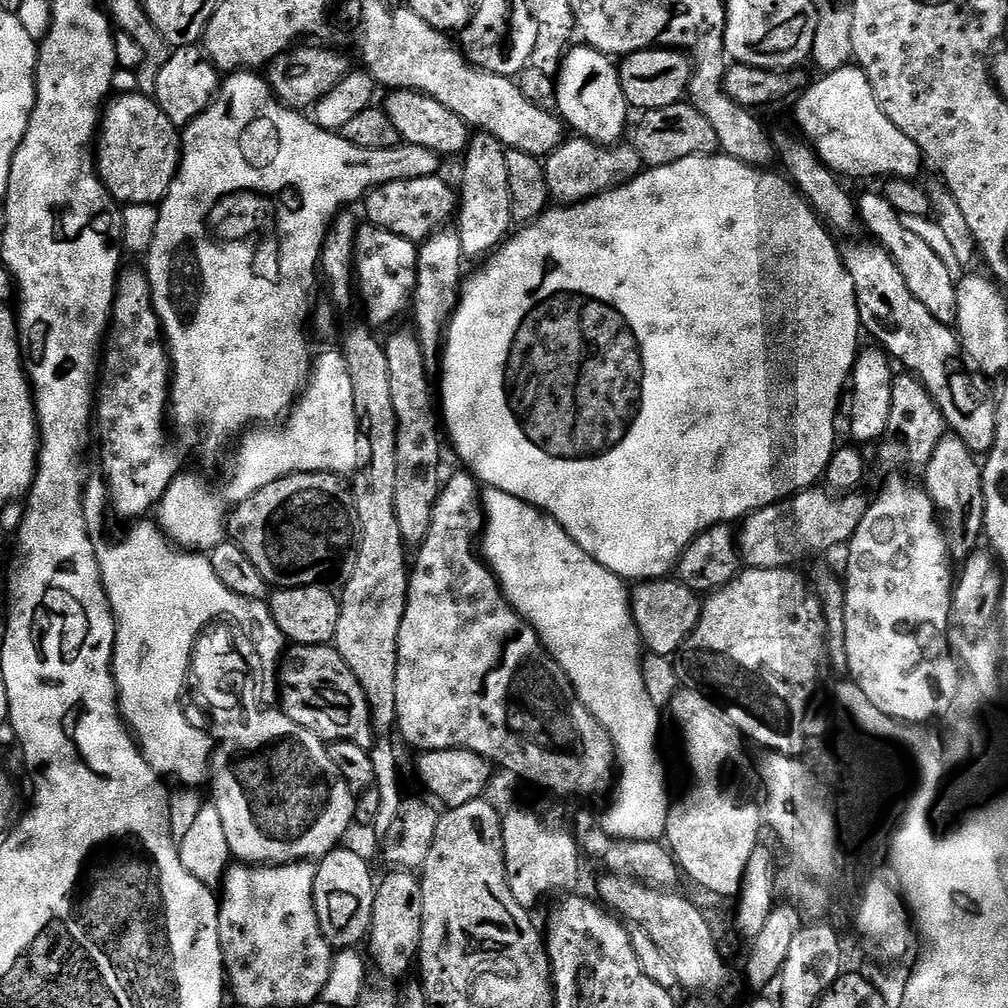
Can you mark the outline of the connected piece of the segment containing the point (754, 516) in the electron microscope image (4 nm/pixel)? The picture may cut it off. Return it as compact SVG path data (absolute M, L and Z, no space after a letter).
M813 486L751 512L738 528L743 563L750 568L790 568L799 565L799 560L811 552L828 552L839 544L840 547L847 545L870 503L869 497L860 495L833 494L823 487Z

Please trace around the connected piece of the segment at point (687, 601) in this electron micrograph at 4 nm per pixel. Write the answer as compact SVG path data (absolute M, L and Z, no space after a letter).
M676 578L645 580L631 589L632 617L640 632L643 647L648 652L675 657L679 648L687 645L688 637L698 626L702 600Z

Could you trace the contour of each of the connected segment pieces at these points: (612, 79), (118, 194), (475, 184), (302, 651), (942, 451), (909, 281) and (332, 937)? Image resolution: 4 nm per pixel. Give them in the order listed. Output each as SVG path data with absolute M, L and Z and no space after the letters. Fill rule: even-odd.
M587 46L569 47L564 55L556 81L556 106L561 121L572 128L577 137L596 144L615 146L625 139L630 105L622 94L619 67L613 57Z
M133 90L114 100L103 109L98 129L100 180L121 205L159 205L166 198L180 168L181 133L177 125L162 114L151 95Z
M477 131L469 139L463 153L464 173L458 188L458 215L454 220L456 233L462 238L462 250L469 261L483 261L492 255L514 228L510 199L510 174L506 167L509 149L489 132Z
M333 645L291 647L280 674L280 708L300 726L329 743L346 740L370 749L376 739L370 705L355 674Z
M945 434L934 446L934 454L930 462L924 465L922 475L926 490L932 495L932 501L936 504L937 513L944 520L949 516L956 516L952 524L960 524L960 516L964 516L964 540L972 536L972 532L984 530L984 474L979 459L966 446L962 438L954 434ZM977 460L977 461L976 461Z
M879 191L859 197L859 223L863 227L865 224L875 243L892 255L898 270L902 270L902 278L906 278L906 286L910 286L910 294L914 294L914 298L918 298L918 302L922 302L922 306L926 306L926 310L930 310L930 314L934 314L938 322L951 325L956 318L957 281L953 269L948 268L946 262L942 262L942 258L938 258L938 254L934 254L934 250L930 250L930 246L926 246L922 238L918 238L918 234L906 230L900 218L900 213L892 209L890 202Z
M345 846L328 852L316 864L316 913L320 915L324 937L333 949L356 948L372 931L378 887L377 877L372 877L372 866Z

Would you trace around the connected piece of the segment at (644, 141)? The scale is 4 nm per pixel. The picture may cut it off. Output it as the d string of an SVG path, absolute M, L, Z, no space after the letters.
M691 103L662 106L658 110L644 112L641 117L640 125L636 128L634 147L648 168L670 166L670 162L682 162L682 158L715 156L720 152L718 134L714 134L714 126L710 126L710 122L706 122L704 115L692 107Z

